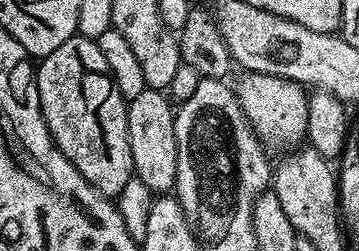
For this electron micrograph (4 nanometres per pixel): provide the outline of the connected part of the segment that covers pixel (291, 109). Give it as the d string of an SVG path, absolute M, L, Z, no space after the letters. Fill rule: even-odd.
M244 72L239 76L241 78L234 82L236 99L239 100L242 112L261 143L269 147L288 146L284 148L292 148L303 143L308 132L309 91L299 82L291 82L269 74Z

